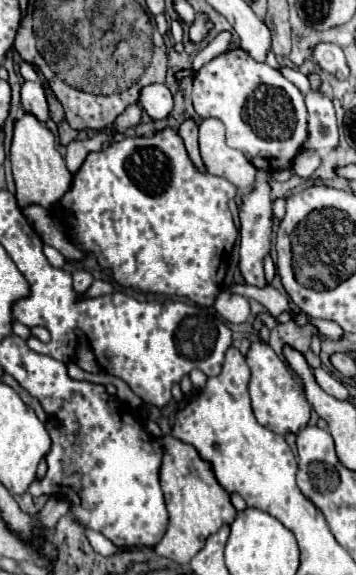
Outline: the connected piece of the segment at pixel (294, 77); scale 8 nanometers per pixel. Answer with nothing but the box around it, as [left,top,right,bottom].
[280,66,310,94]

